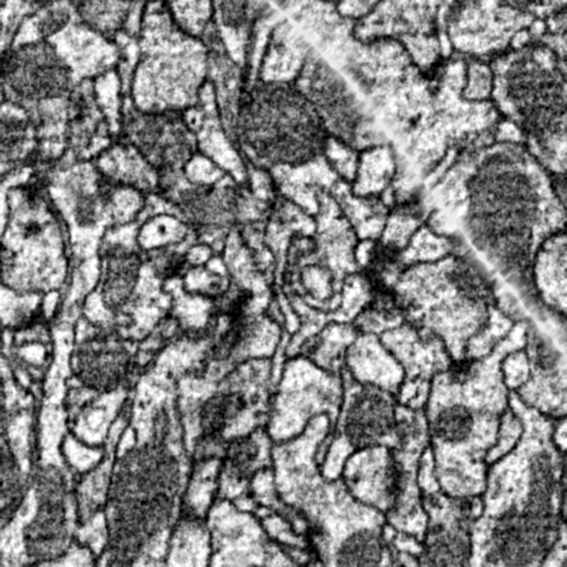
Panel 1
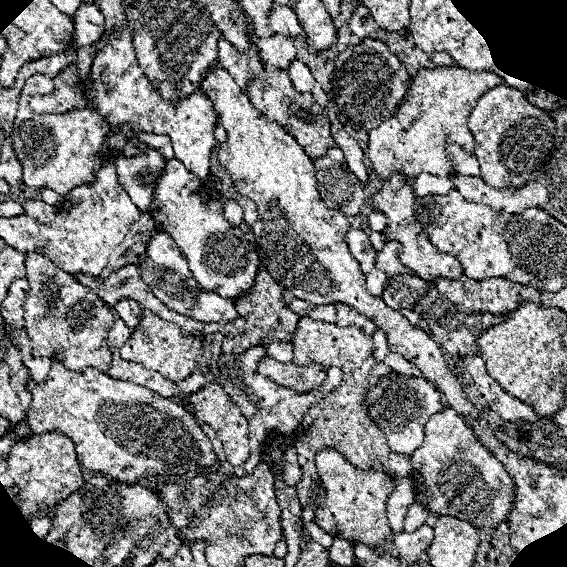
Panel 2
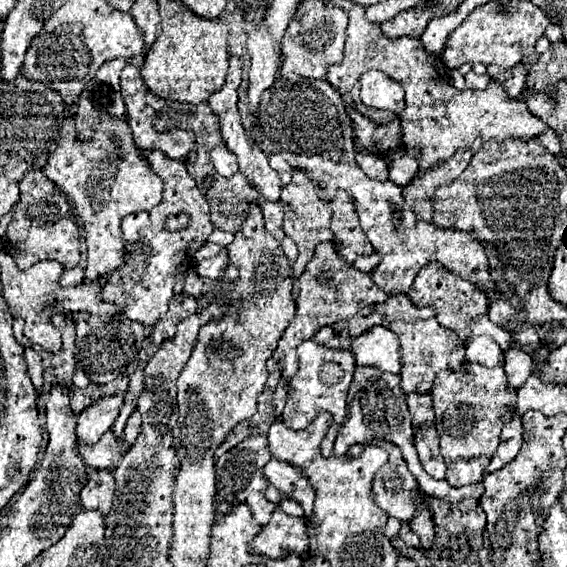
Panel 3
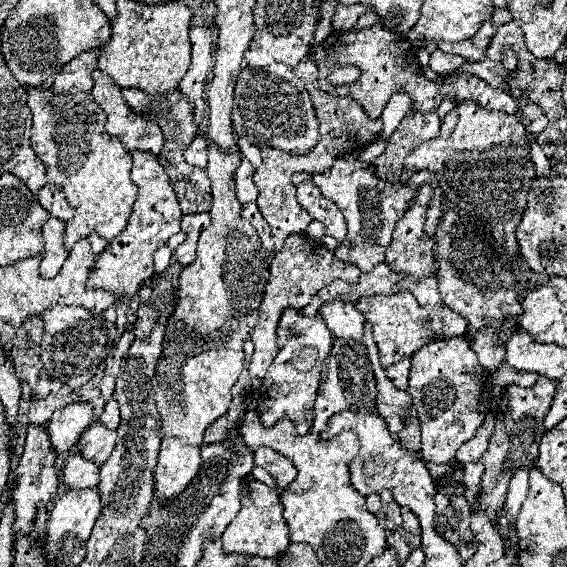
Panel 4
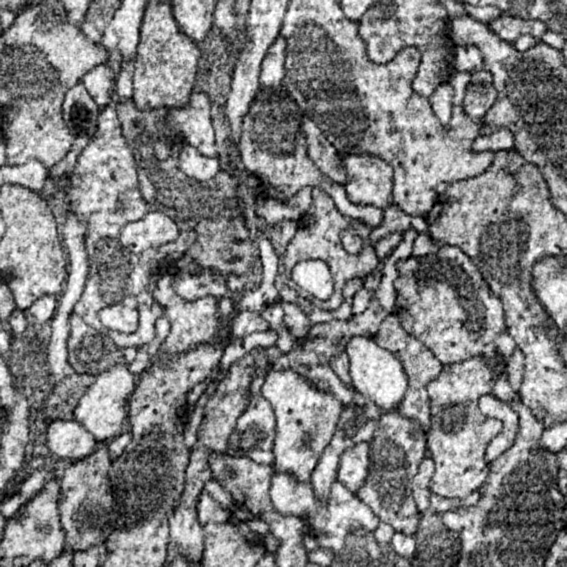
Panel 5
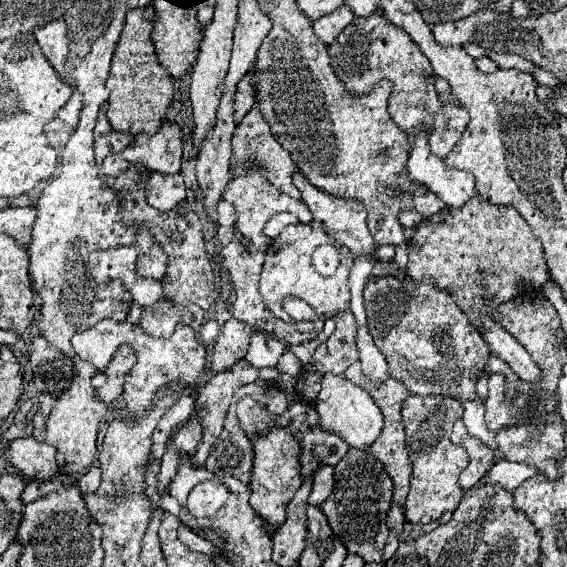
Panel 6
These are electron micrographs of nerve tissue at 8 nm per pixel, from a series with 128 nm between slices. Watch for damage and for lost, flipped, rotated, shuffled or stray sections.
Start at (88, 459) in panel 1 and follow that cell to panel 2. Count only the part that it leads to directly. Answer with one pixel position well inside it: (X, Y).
(277, 50)

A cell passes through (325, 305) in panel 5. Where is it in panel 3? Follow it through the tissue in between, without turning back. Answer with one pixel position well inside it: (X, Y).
(351, 242)

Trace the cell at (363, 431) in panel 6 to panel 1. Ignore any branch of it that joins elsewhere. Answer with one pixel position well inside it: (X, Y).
(370, 364)

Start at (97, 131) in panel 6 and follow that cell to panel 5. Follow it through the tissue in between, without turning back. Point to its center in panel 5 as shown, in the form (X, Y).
(125, 79)

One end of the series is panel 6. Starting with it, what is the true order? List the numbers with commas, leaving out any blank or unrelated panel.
6, 5, 1, 3, 4, 2

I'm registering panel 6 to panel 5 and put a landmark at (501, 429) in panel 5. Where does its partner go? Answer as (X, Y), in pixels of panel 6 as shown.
(473, 456)

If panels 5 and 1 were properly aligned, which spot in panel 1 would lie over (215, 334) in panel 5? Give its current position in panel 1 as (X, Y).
(218, 338)

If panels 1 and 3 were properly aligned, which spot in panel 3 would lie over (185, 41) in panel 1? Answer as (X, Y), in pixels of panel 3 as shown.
(205, 33)

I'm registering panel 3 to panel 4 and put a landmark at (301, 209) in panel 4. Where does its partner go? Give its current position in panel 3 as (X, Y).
(332, 222)

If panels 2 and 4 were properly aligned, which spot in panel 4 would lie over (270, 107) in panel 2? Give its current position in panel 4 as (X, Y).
(155, 406)

